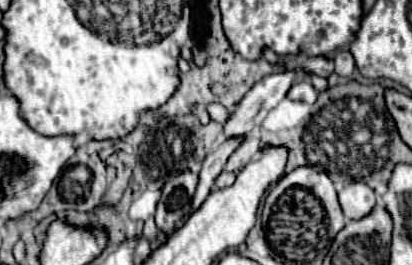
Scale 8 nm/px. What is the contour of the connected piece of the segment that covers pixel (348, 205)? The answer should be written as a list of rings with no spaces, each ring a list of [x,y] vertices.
[[[351,183],[338,193],[338,200],[347,219],[361,219],[375,207],[375,193],[365,183]]]

